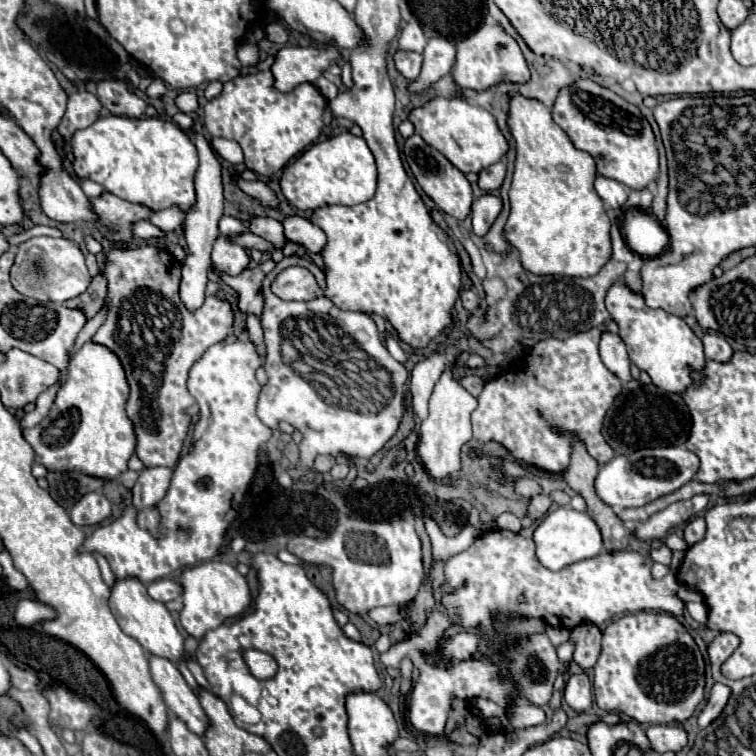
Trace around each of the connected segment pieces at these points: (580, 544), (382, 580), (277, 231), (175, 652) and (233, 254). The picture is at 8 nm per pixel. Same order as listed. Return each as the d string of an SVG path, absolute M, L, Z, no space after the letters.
M559 506L557 510L549 512L541 524L535 528L533 534L533 542L537 544L537 558L539 562L549 568L549 570L561 570L569 564L593 558L601 552L603 542L601 542L601 532L595 524L595 520L585 514L585 512L577 512L571 506Z
M343 516L335 532L325 540L295 536L287 550L309 564L327 564L333 570L337 602L353 614L363 614L375 606L403 606L417 598L423 578L421 540L413 522L367 522Z
M253 218L251 220L251 228L249 228L253 234L265 238L267 242L273 244L273 260L279 262L283 260L283 254L281 254L281 248L285 246L287 238L283 234L283 224L279 220L273 220L273 218Z
M133 576L115 578L115 582L111 586L109 606L111 606L111 612L117 618L119 626L123 628L123 632L133 636L147 652L151 652L155 656L165 656L173 662L185 660L183 636L179 634L171 612L167 610L167 606L163 602L157 602L147 594L147 586L139 578L133 578Z
M219 236L213 246L213 266L217 274L237 276L249 266L249 254L241 246L227 242L225 236Z

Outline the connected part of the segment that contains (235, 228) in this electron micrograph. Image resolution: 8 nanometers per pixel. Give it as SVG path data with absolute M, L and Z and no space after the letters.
M223 216L223 218L219 220L219 232L221 232L221 234L239 234L239 232L243 232L243 230L245 230L243 224L241 224L239 220L231 218L231 216Z

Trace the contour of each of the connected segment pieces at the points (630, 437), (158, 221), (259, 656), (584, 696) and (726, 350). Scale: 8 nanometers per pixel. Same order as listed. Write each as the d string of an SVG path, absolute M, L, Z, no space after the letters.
M637 380L623 384L621 394L615 398L611 412L607 412L603 422L603 436L615 448L617 454L635 452L639 448L657 448L671 444L685 444L691 428L691 418L685 402L679 394L667 394L657 386L643 386Z
M169 206L151 216L151 224L155 224L157 228L161 228L165 232L173 232L175 228L179 228L183 224L183 220L185 220L185 212L179 206Z
M243 650L243 658L245 658L245 664L249 666L251 674L255 678L261 680L267 680L273 677L277 670L278 665L275 659L265 652L259 652L259 650Z
M585 672L581 674L571 674L567 684L565 684L565 702L577 710L577 712L583 712L583 710L589 710L591 708L591 702L593 702L593 694L591 694L591 682L589 682L589 676Z
M703 332L701 342L703 342L703 348L705 348L705 356L709 360L723 362L723 360L729 360L731 358L733 348L719 334L715 334L715 332Z

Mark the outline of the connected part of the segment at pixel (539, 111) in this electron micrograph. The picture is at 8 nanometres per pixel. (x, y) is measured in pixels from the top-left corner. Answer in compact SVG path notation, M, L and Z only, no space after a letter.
M519 92L509 94L509 114L507 128L515 140L515 174L509 190L511 214L503 228L503 238L519 252L521 266L539 276L595 276L599 268L611 256L611 240L609 240L609 218L603 208L603 200L597 196L593 188L593 180L597 176L595 160L577 150L569 136L553 122L549 108L535 100L527 98Z

